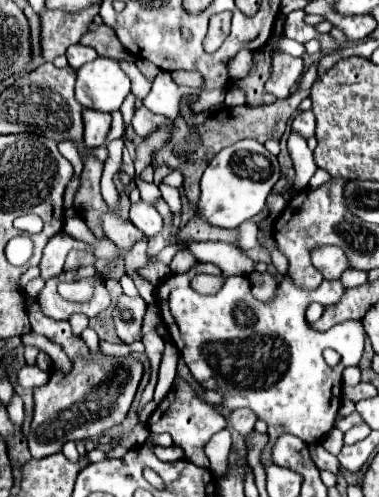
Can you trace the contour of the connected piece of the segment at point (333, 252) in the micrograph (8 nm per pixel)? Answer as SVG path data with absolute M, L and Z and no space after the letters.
M326 246L312 252L314 266L324 274L326 280L338 280L340 274L348 268L348 260L340 248Z

